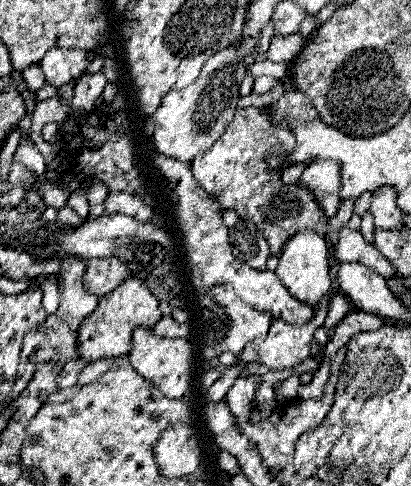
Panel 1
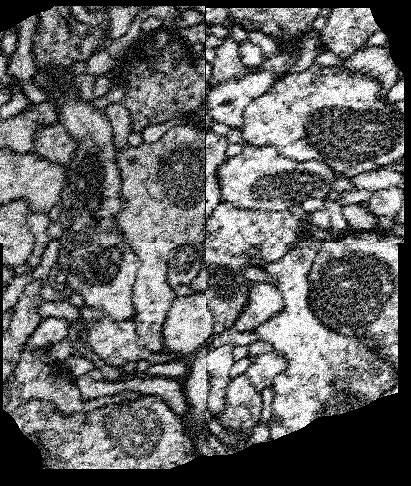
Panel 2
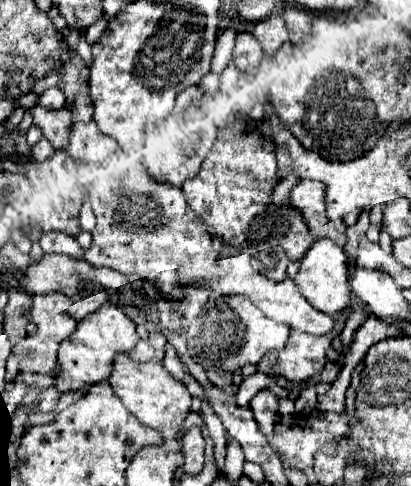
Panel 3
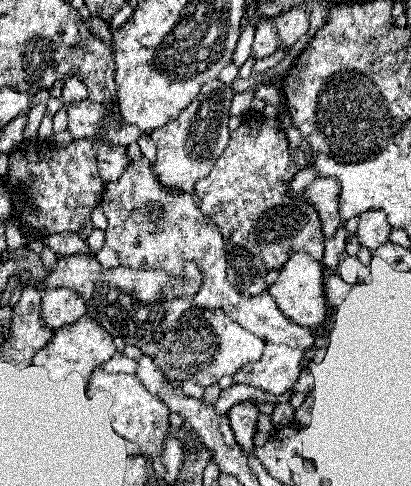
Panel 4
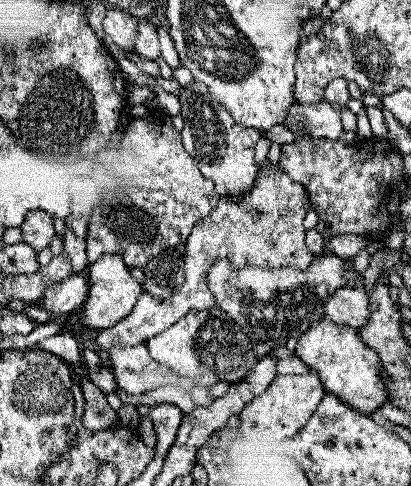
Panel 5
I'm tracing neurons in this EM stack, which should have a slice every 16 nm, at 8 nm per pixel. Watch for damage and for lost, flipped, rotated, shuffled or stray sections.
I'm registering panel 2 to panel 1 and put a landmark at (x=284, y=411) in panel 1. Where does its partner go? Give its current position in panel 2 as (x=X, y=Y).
(x=58, y=372)

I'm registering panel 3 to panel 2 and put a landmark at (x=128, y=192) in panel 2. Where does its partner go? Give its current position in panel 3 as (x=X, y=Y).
(x=127, y=269)

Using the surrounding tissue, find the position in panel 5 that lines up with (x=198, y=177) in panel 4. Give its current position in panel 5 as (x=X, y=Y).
(x=212, y=177)

